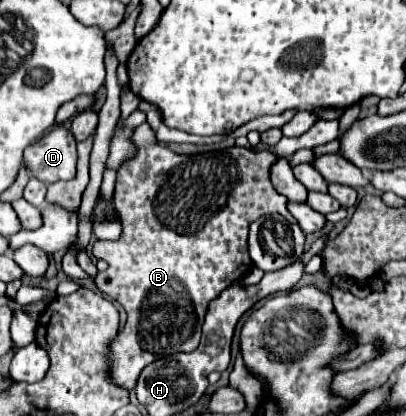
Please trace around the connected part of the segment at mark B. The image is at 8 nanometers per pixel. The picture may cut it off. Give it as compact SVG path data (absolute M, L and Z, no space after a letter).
M144 123L134 133L138 155L120 167L116 179L114 205L122 219L122 237L118 241L96 241L92 247L92 255L108 263L108 269L94 279L98 291L116 299L128 313L124 329L118 331L108 347L108 379L126 391L134 389L140 371L154 359L198 347L200 327L210 299L244 277L252 267L246 247L250 223L270 213L280 213L288 221L296 221L286 209L288 199L270 183L270 163L276 155L268 151L254 153L238 145L222 151L180 155L156 141L140 149L140 133L152 133L150 125Z

